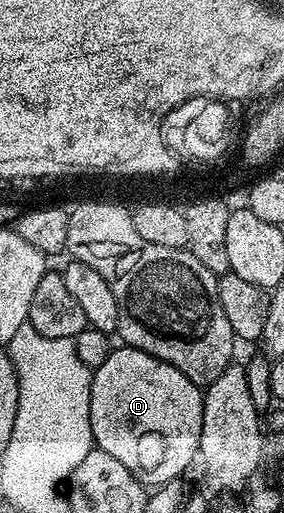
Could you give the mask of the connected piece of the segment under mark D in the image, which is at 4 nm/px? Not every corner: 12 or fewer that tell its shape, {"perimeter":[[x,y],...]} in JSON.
{"perimeter":[[114,346],[91,433],[150,488],[201,445],[202,388]]}

